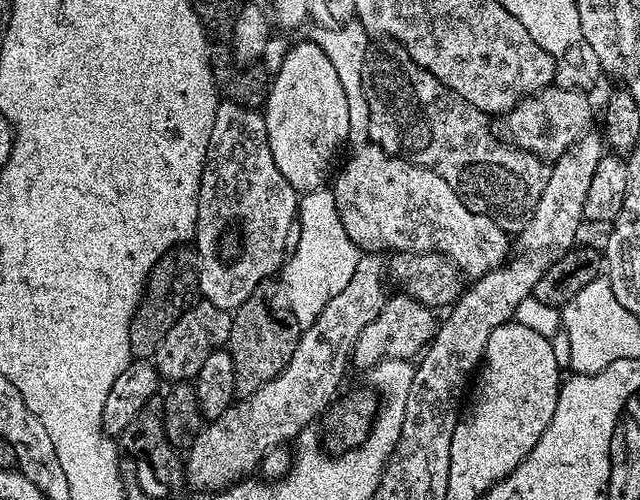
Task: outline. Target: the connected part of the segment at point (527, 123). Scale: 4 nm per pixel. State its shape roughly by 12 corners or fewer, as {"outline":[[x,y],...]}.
{"outline":[[553,84],[502,118],[511,145],[560,158],[593,129],[585,91]]}

